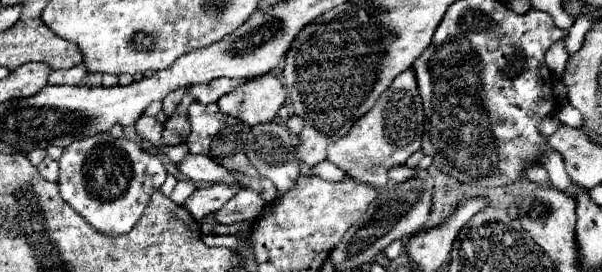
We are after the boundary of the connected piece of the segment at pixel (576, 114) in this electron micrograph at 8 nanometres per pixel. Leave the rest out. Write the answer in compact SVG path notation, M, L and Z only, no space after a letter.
M564 103L559 107L557 117L562 123L573 128L580 128L583 121L581 113L569 103Z

